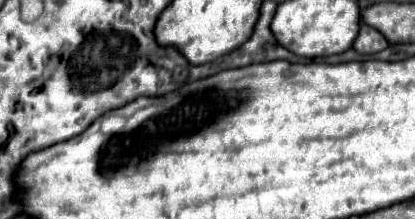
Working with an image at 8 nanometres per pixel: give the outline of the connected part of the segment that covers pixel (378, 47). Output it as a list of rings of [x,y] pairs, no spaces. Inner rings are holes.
[[[365,23],[361,25],[361,31],[359,31],[359,35],[357,35],[355,43],[353,43],[353,49],[363,53],[363,55],[373,55],[373,53],[379,53],[379,51],[383,51],[387,47],[389,47],[387,39],[377,29],[373,29],[373,27],[365,25]]]

